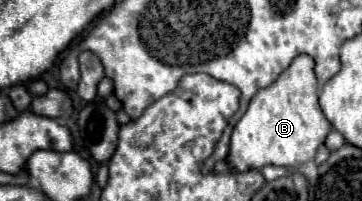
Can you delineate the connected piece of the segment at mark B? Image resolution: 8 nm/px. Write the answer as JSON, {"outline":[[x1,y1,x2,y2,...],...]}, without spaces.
{"outline":[[300,54,282,72,282,76,270,86,258,92,246,114,240,118,232,132,230,142,230,168,246,172,250,168,262,168,266,164,296,168,314,160,316,150,324,144,332,124,326,120,318,106,318,80,314,74,314,60,308,54]]}

